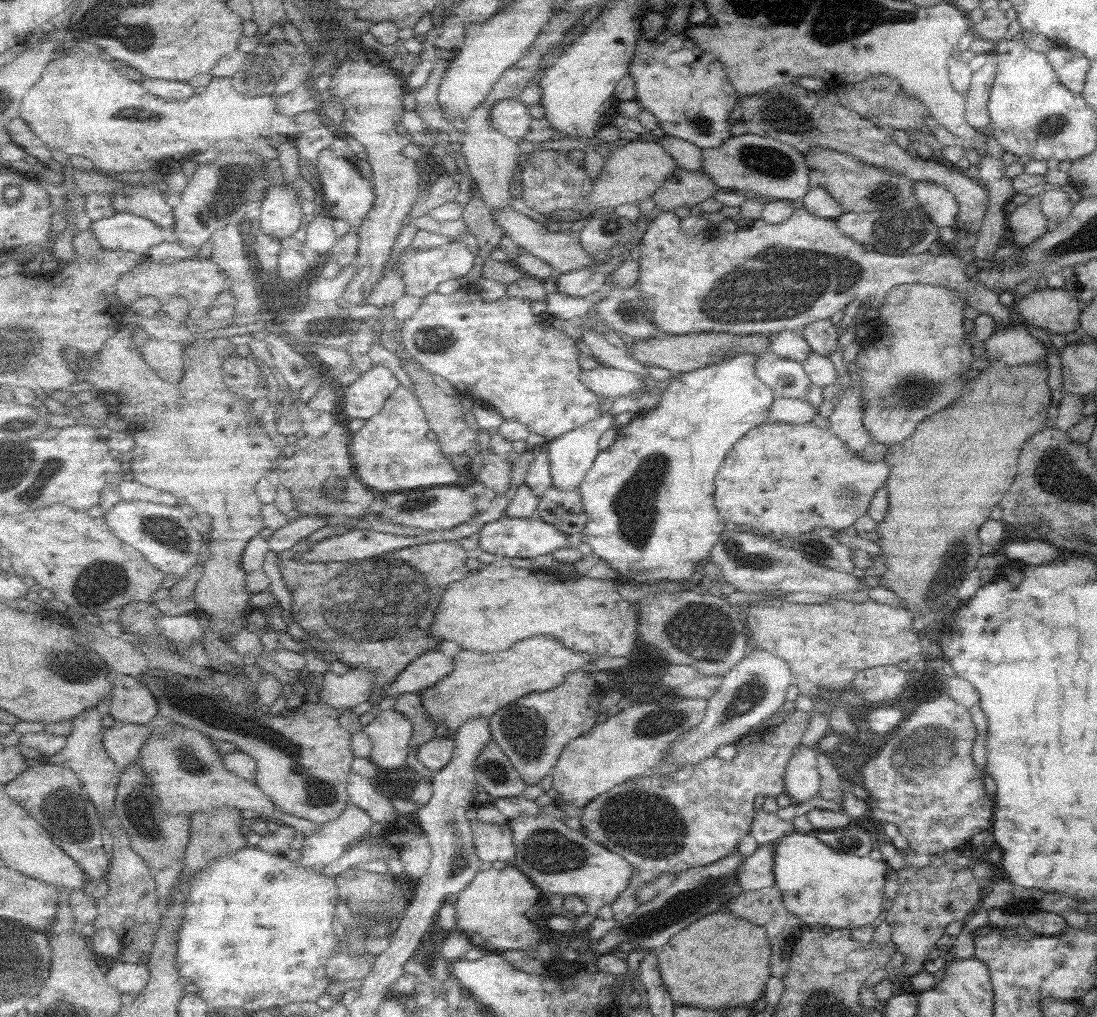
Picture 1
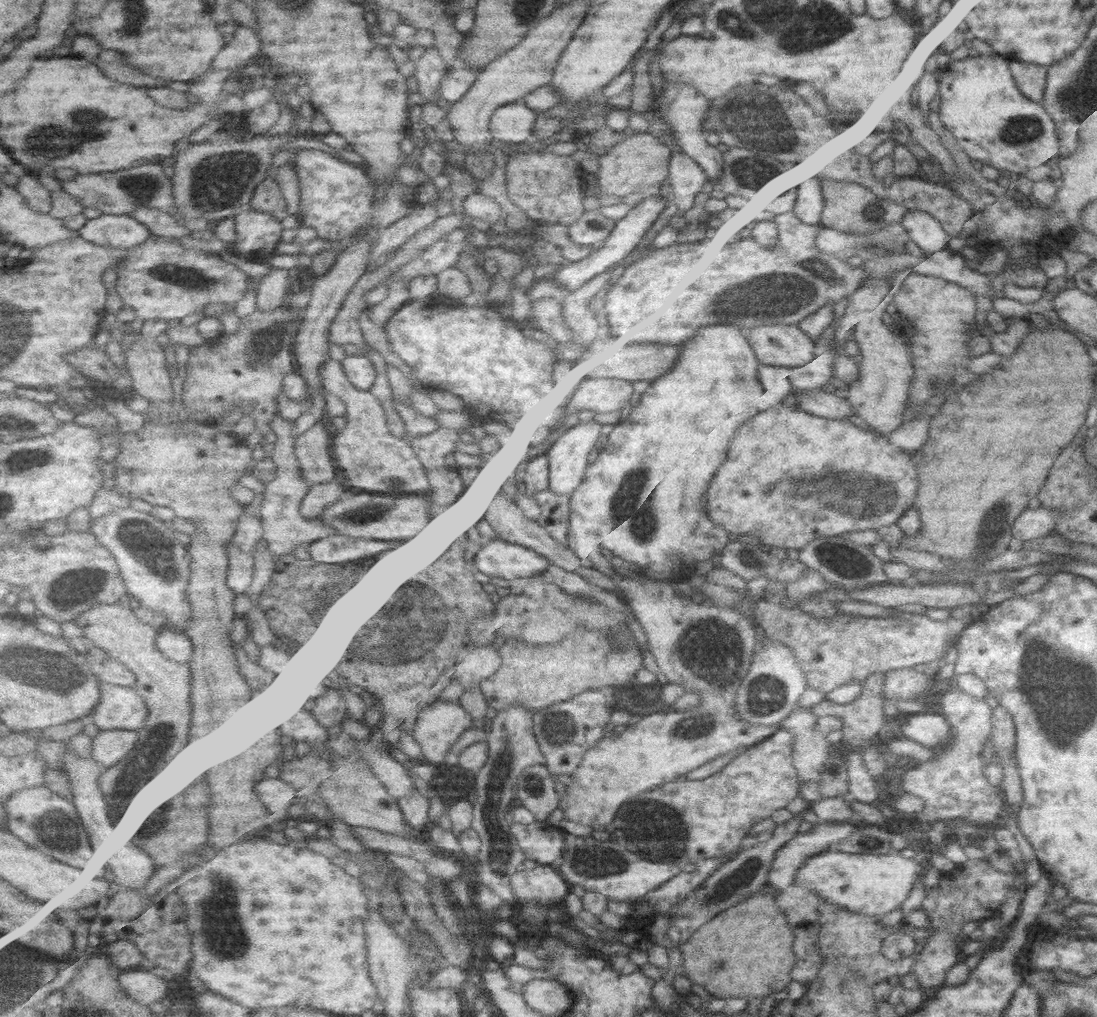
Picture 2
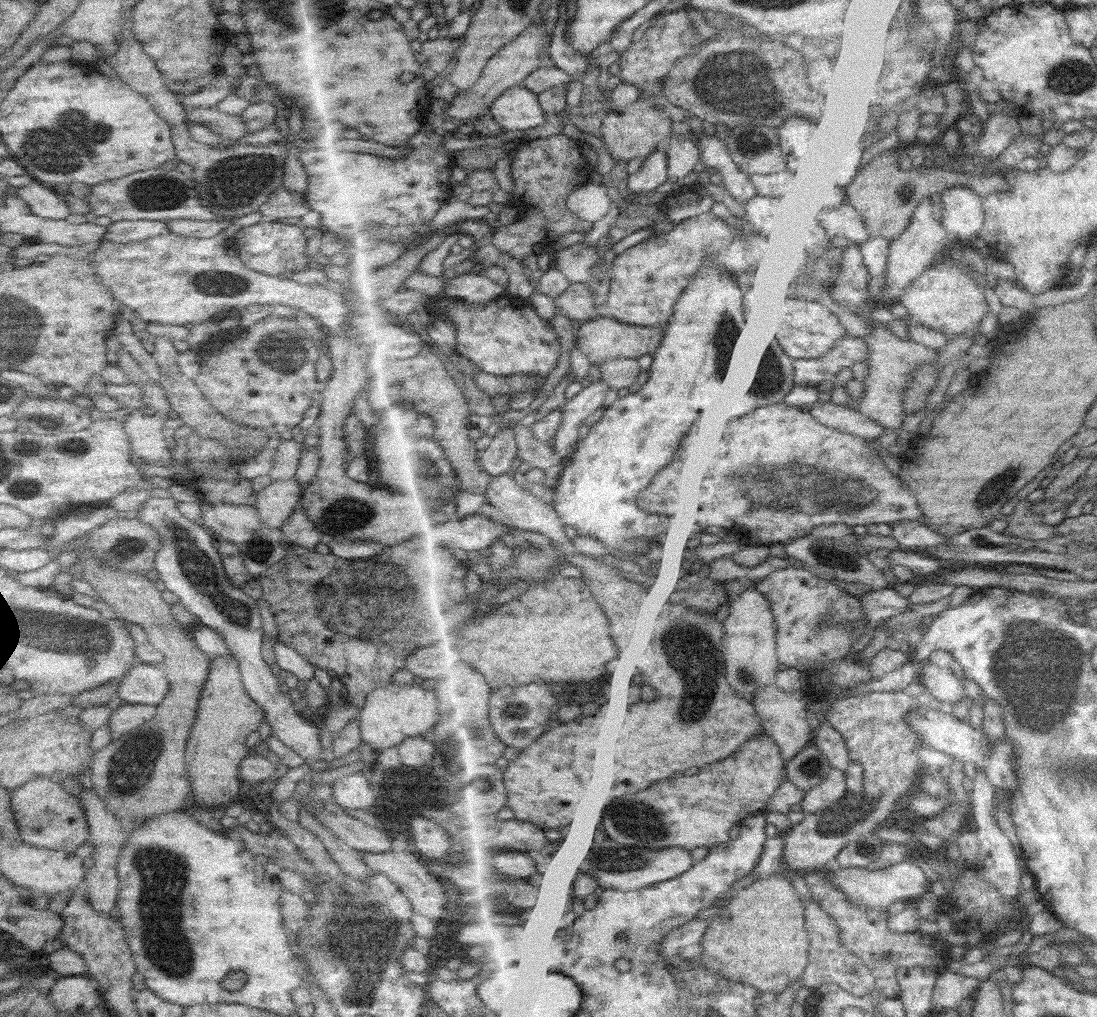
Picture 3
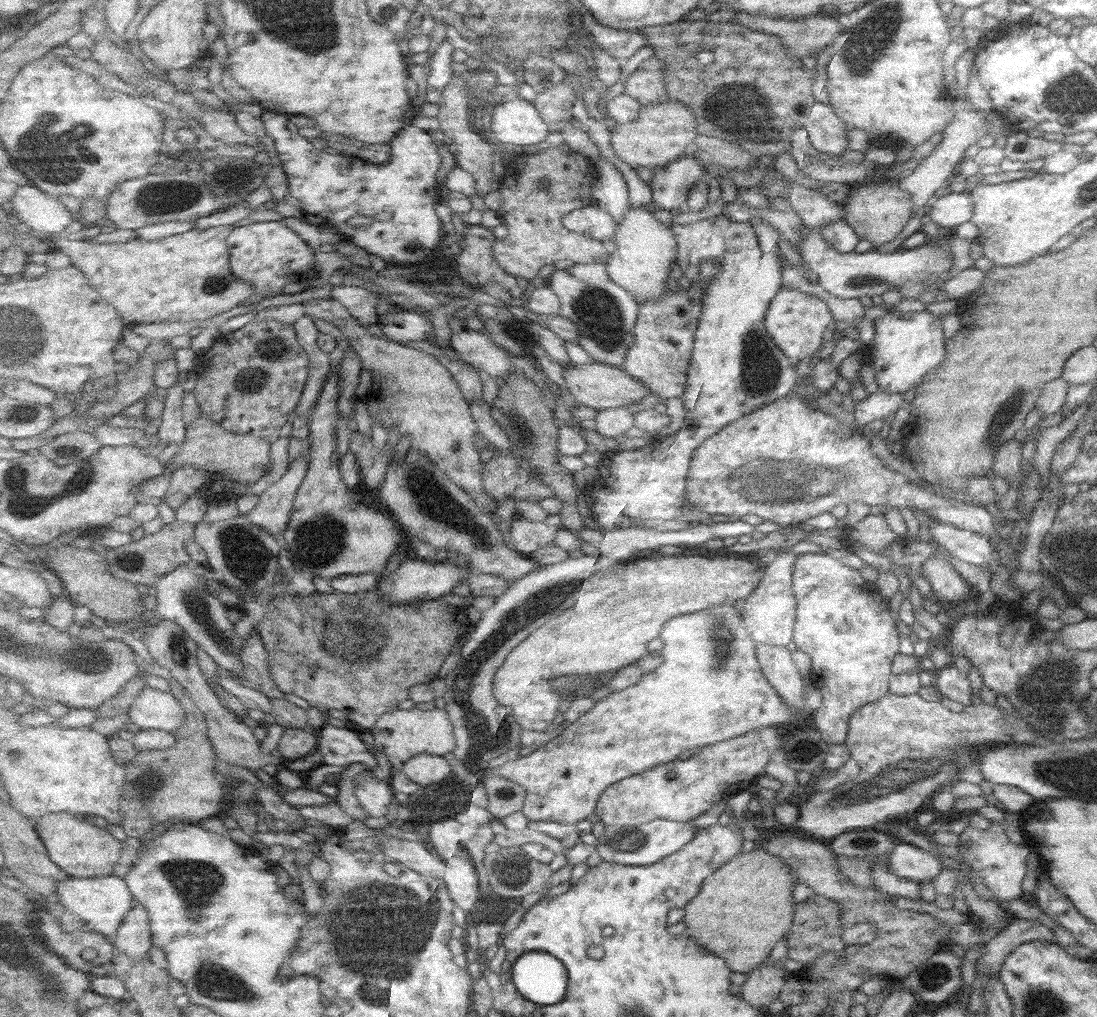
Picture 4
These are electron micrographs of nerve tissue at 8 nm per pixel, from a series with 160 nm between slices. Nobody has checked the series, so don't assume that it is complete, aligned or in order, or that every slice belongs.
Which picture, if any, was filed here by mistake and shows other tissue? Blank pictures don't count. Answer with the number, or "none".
none

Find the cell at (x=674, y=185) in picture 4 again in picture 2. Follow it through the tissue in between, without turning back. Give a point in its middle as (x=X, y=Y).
(x=630, y=231)

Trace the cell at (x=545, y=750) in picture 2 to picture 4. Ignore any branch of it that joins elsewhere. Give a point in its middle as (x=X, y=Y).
(x=537, y=707)

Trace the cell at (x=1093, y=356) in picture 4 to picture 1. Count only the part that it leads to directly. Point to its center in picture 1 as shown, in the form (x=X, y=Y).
(x=1082, y=363)

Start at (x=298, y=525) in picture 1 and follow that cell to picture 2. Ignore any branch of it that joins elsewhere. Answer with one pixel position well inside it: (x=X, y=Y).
(x=321, y=496)

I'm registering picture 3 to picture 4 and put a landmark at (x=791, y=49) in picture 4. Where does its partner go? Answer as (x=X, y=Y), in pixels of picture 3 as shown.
(x=770, y=14)

